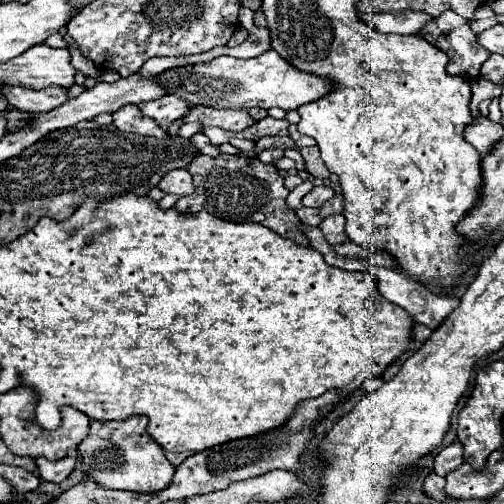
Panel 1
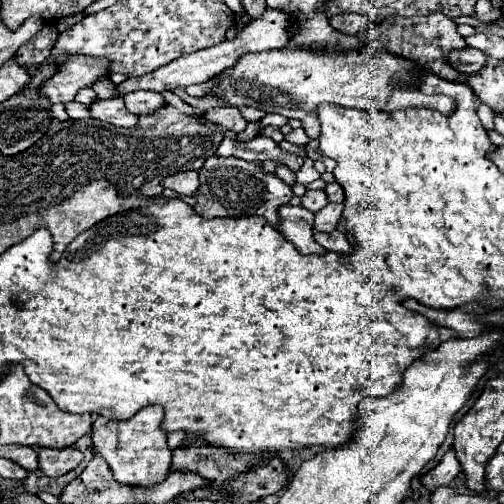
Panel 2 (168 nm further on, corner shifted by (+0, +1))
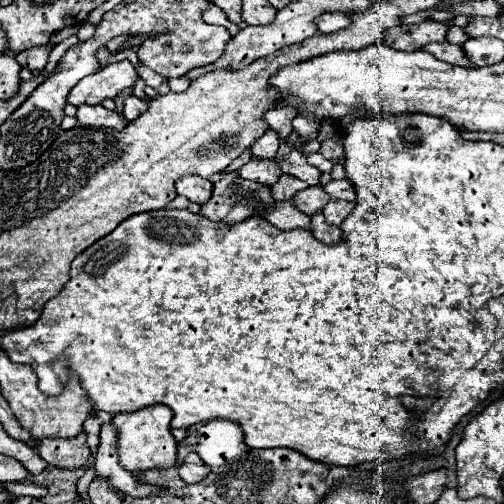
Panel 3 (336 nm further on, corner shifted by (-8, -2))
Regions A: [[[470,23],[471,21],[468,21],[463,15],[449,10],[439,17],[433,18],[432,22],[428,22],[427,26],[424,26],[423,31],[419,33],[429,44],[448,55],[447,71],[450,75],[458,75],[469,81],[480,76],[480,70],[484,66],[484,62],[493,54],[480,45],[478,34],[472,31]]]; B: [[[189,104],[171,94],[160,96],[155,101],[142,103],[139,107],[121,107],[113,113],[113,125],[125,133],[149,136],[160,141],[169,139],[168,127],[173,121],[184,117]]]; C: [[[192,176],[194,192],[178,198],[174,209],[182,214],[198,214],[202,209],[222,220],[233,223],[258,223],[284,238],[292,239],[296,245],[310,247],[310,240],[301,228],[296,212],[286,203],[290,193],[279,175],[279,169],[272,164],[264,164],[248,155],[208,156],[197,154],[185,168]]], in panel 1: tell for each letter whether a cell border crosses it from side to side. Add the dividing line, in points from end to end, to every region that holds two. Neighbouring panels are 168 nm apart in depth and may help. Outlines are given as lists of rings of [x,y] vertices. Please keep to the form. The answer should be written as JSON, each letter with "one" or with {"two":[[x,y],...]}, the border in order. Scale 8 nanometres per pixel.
{"A":"one","B":{"two":[[139,107],[143,114],[150,117],[166,130]]},"C":"one"}

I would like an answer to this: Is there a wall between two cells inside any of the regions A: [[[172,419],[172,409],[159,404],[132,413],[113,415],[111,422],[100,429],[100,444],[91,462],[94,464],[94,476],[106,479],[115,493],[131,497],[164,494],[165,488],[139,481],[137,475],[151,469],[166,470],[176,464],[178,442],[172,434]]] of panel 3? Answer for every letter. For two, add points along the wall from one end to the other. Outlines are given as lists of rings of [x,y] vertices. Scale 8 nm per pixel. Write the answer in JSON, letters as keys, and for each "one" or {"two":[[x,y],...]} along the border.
{"A":{"two":[[111,422],[116,433],[115,447],[118,461],[136,476]]}}

